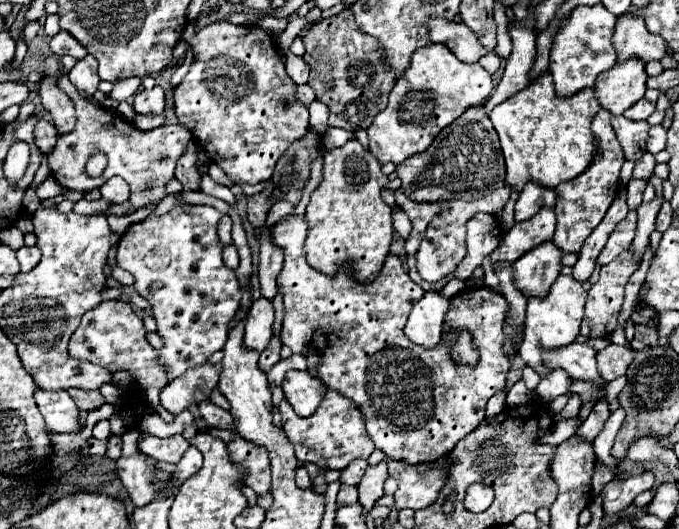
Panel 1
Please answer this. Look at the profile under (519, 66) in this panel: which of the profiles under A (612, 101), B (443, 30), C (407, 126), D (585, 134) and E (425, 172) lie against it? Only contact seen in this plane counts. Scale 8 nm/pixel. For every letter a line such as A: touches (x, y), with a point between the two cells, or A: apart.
A: apart
B: apart
C: touches (489, 96)
D: touches (508, 97)
E: touches (484, 111)

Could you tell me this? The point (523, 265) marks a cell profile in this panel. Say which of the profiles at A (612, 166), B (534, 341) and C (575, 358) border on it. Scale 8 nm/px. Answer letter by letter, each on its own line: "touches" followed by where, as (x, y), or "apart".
A: touches (557, 246)
B: touches (547, 292)
C: apart

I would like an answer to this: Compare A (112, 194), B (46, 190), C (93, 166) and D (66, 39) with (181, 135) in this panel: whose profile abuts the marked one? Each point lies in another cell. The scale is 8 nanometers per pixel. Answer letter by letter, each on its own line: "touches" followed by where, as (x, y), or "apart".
A: touches (123, 179)
B: touches (57, 181)
C: touches (88, 161)
D: apart

